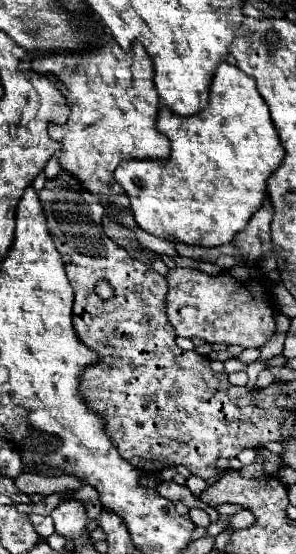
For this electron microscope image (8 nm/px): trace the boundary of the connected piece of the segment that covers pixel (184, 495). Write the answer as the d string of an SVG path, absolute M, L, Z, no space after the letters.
M164 481L158 485L157 490L161 496L169 499L173 503L182 502L188 508L198 507L203 509L208 513L211 522L216 522L219 518L216 510L203 503L199 498L196 498L186 485L179 485L174 481L170 481L169 484L169 481Z

